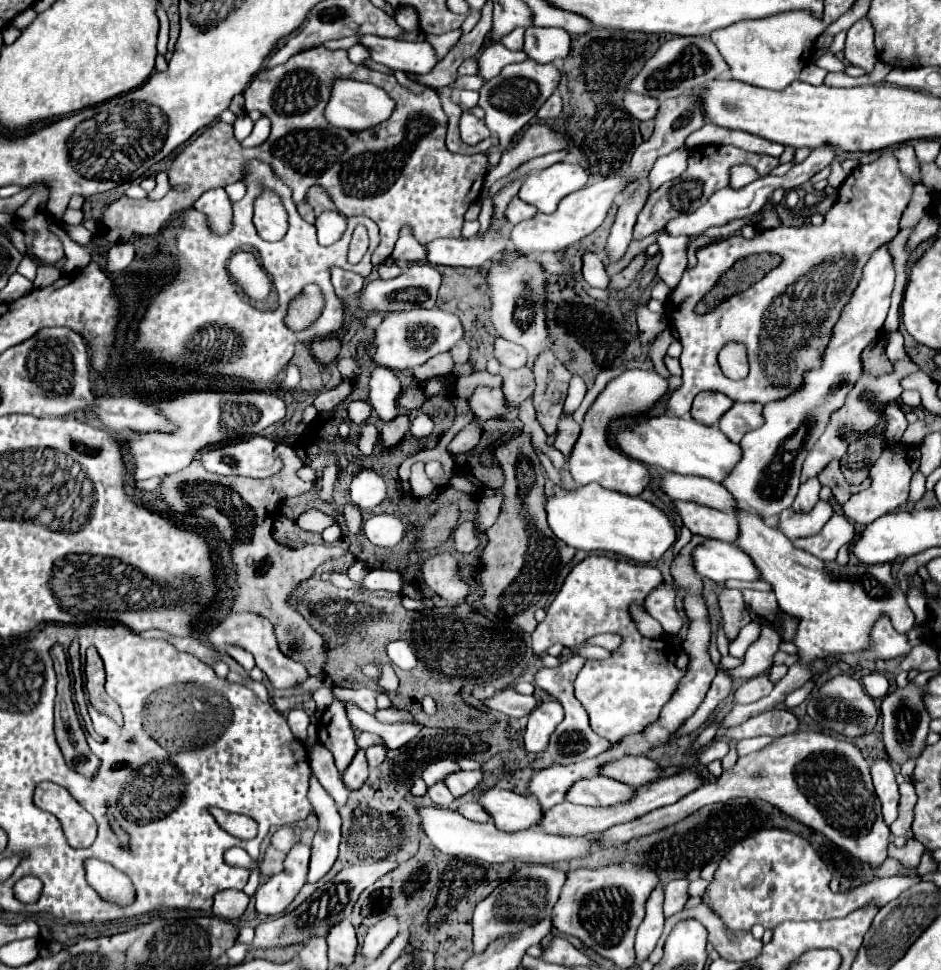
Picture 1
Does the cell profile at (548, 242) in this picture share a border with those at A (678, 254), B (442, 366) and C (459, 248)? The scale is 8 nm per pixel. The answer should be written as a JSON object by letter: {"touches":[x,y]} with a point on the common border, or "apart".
{"A":"apart","B":"apart","C":{"touches":[509,237]}}

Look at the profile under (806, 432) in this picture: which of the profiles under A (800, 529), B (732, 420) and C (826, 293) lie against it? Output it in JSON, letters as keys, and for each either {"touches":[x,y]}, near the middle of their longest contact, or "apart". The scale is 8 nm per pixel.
{"A":{"touches":[783,511]},"B":{"touches":[755,428]},"C":{"touches":[831,332]}}

